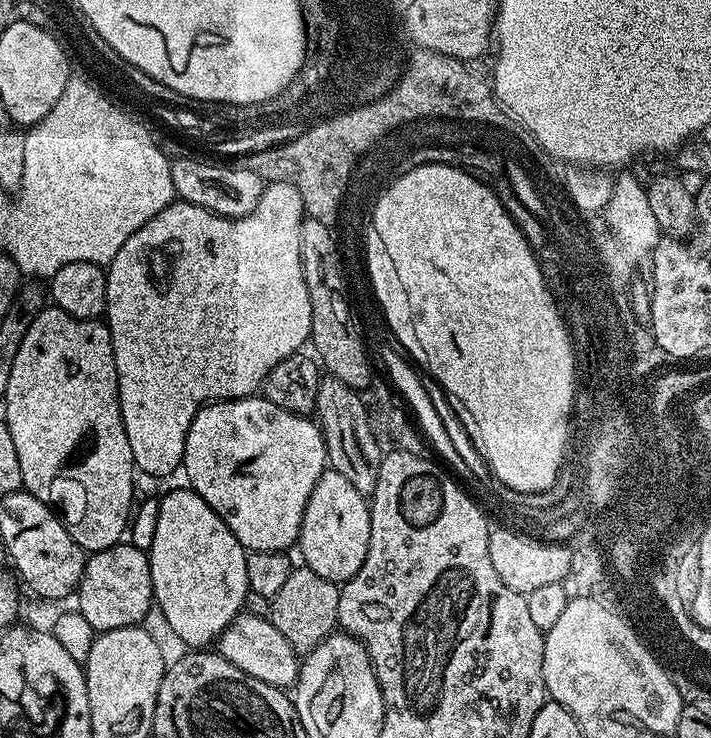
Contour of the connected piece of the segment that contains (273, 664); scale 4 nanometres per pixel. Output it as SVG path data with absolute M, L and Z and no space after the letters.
M249 614L235 616L229 622L228 627L220 633L218 651L222 658L226 658L226 662L238 666L238 670L242 670L262 682L285 690L291 689L295 685L298 654L286 642L286 638L282 638L282 634L278 634L271 619Z

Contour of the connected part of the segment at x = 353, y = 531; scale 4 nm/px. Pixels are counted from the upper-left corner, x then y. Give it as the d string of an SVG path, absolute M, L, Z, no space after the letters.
M324 471L310 494L310 502L306 502L300 527L298 549L304 555L306 567L337 586L354 578L354 574L362 570L362 562L366 562L366 550L370 546L371 513L364 492L354 490L354 486L350 486L342 474Z

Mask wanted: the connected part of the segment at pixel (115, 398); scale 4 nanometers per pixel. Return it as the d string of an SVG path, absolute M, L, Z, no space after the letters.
M44 306L30 328L26 336L22 338L22 347L14 358L14 367L10 369L10 382L6 384L6 390L2 394L4 400L3 423L8 425L10 434L14 437L14 448L18 450L18 462L22 466L23 491L32 493L47 504L61 520L64 521L66 530L74 542L83 548L85 553L101 552L110 546L121 543L125 539L130 528L130 517L134 512L132 504L132 451L130 450L130 438L126 438L126 430L120 413L120 395L118 394L118 374L114 362L114 350L112 349L112 335L107 323L100 320L79 320L70 314L66 314L61 308Z

